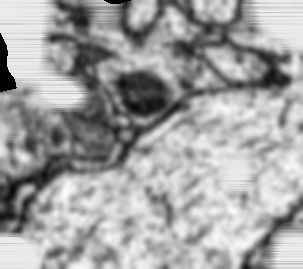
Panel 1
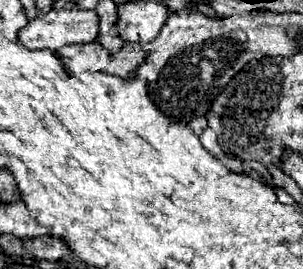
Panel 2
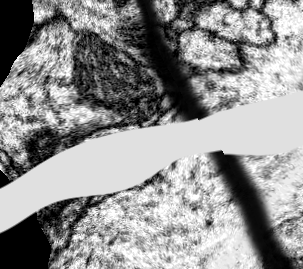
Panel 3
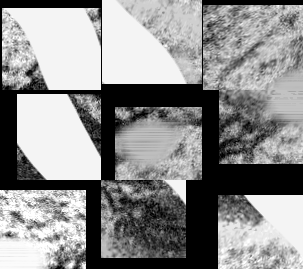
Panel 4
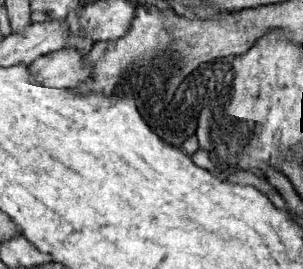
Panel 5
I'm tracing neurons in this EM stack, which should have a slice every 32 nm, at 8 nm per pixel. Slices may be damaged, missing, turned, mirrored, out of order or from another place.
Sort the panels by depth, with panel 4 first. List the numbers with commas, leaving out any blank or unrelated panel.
4, 2, 5, 3, 1

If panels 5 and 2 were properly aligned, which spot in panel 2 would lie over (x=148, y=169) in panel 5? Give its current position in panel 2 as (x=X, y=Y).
(x=154, y=152)

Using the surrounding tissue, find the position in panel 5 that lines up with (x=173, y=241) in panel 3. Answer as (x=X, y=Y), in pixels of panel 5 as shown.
(x=196, y=228)

